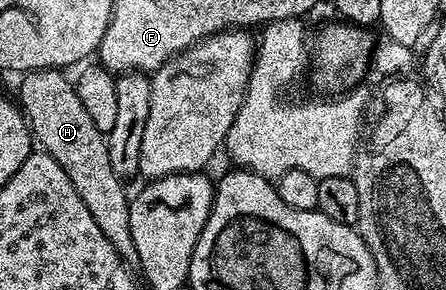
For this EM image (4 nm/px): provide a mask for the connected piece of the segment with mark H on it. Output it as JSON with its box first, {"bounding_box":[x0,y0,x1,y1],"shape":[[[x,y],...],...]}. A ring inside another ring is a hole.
{"bounding_box":[19,69,139,268],"shape":[[[60,69],[31,70],[24,75],[21,82],[21,98],[19,109],[25,115],[32,137],[42,151],[50,154],[67,172],[67,180],[75,184],[75,192],[79,192],[79,200],[87,204],[87,212],[95,216],[95,224],[99,224],[99,232],[111,240],[111,248],[124,260],[130,268],[139,267],[139,252],[135,252],[135,244],[131,240],[130,195],[125,195],[126,183],[111,168],[109,143],[106,135],[95,128],[91,116],[87,116],[87,108],[83,108],[83,100],[79,100],[76,85],[64,78]]]}

